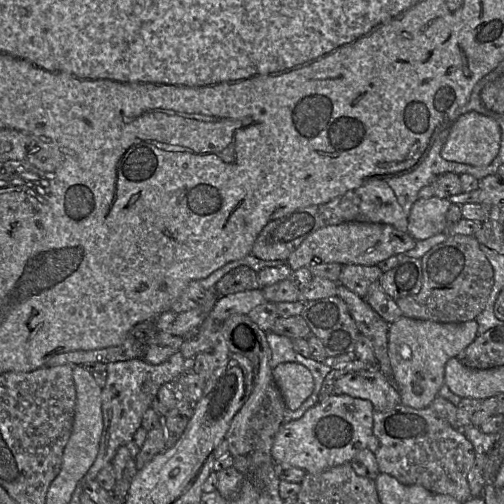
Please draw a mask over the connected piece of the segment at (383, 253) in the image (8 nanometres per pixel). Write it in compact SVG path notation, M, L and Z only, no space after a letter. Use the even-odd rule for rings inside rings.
M348 221L319 228L309 234L289 255L285 263L292 271L312 263L339 263L341 265L377 265L379 262L411 250L416 244L407 232L385 223Z

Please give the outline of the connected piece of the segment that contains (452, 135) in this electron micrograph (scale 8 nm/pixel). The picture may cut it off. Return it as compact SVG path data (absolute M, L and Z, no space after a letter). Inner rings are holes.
M470 111L454 121L440 154L447 161L487 166L499 152L500 138L496 121Z

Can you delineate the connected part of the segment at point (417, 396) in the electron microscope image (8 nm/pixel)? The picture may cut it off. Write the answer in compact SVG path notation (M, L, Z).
M401 315L389 326L388 355L392 381L401 404L414 409L428 408L444 384L444 369L448 360L456 358L477 337L475 320L464 323L440 323L413 319Z

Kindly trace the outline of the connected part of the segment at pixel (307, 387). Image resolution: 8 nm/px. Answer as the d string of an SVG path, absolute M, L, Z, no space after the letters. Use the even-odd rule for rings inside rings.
M281 363L274 368L272 375L290 411L298 410L314 390L311 372L299 363Z

